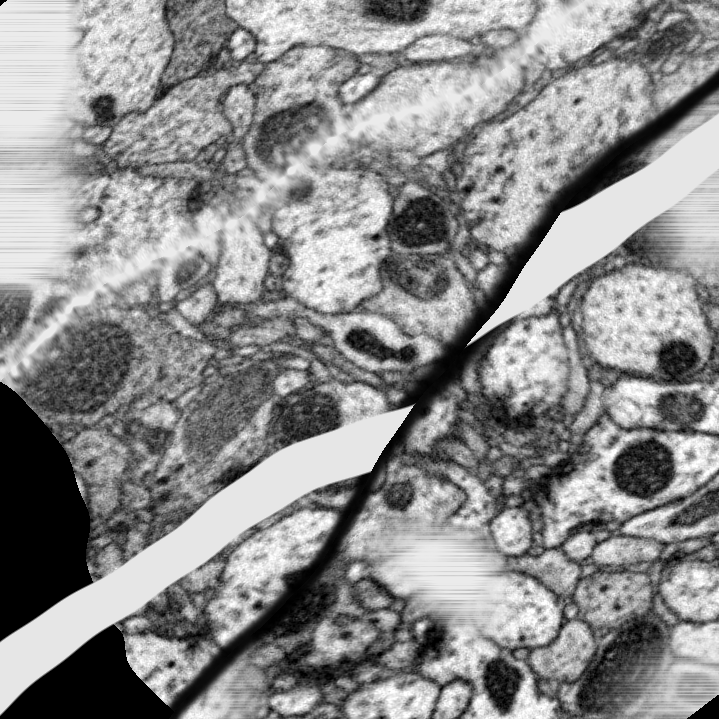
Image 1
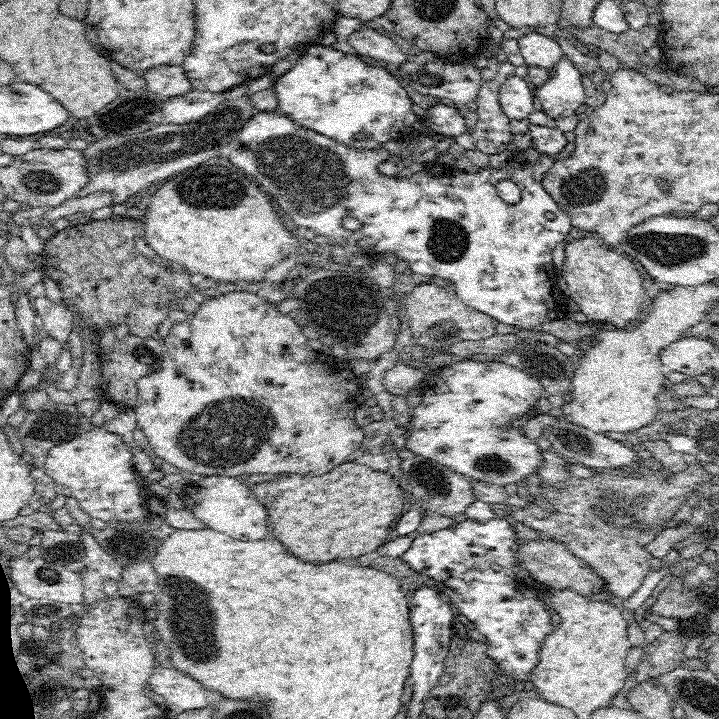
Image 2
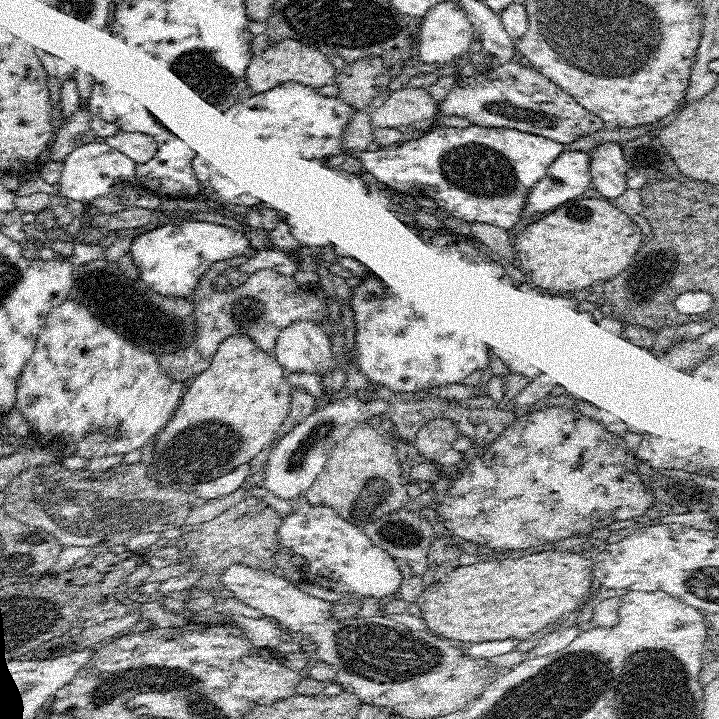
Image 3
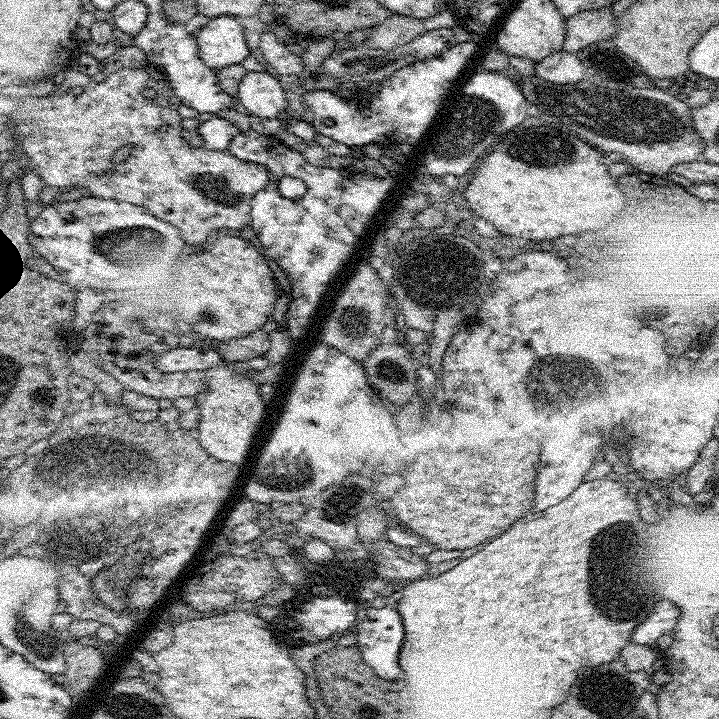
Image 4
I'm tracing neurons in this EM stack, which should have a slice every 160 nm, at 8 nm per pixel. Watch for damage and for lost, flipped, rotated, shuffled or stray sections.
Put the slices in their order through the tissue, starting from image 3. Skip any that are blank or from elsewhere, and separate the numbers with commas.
3, 1, 4, 2

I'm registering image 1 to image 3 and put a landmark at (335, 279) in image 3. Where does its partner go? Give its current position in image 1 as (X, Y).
(489, 461)

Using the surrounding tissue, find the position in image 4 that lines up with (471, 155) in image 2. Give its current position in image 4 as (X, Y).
(323, 148)

